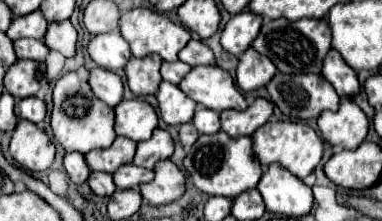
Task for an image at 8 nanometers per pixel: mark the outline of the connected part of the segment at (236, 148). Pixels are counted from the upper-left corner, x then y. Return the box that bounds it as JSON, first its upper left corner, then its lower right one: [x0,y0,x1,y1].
[184,131,262,199]

